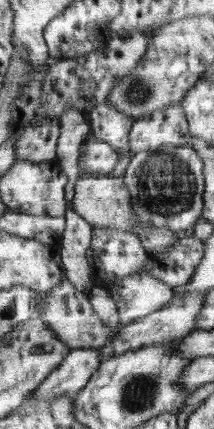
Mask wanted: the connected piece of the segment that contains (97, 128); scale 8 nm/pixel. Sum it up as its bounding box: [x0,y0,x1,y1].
[88,104,133,177]

